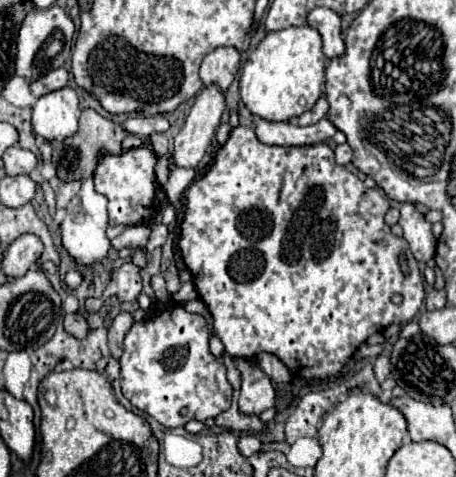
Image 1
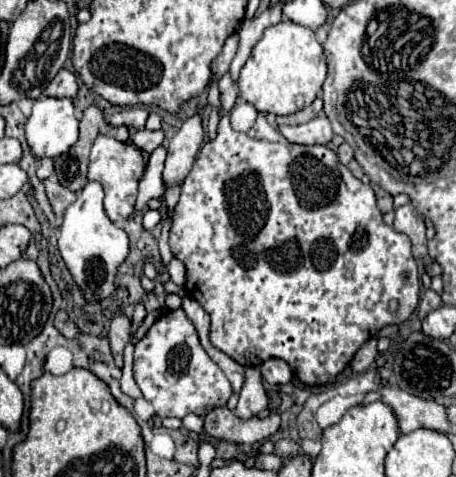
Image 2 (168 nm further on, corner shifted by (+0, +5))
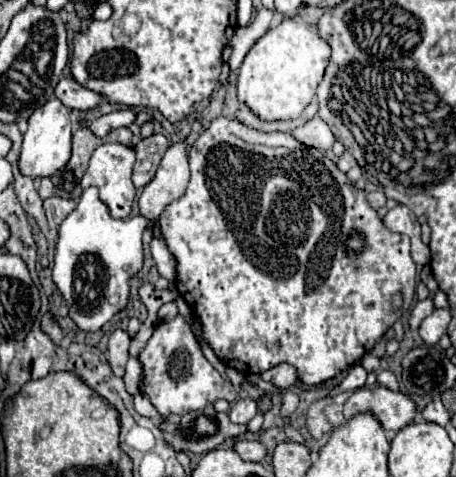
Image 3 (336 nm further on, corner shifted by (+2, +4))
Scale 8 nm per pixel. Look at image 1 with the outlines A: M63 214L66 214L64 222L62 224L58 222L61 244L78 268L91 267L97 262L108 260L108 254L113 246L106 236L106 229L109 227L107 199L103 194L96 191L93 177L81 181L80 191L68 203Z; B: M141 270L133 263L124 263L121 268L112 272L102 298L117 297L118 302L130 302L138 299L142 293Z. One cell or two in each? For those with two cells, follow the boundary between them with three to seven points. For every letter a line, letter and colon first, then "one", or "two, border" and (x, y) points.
A: one
B: one

